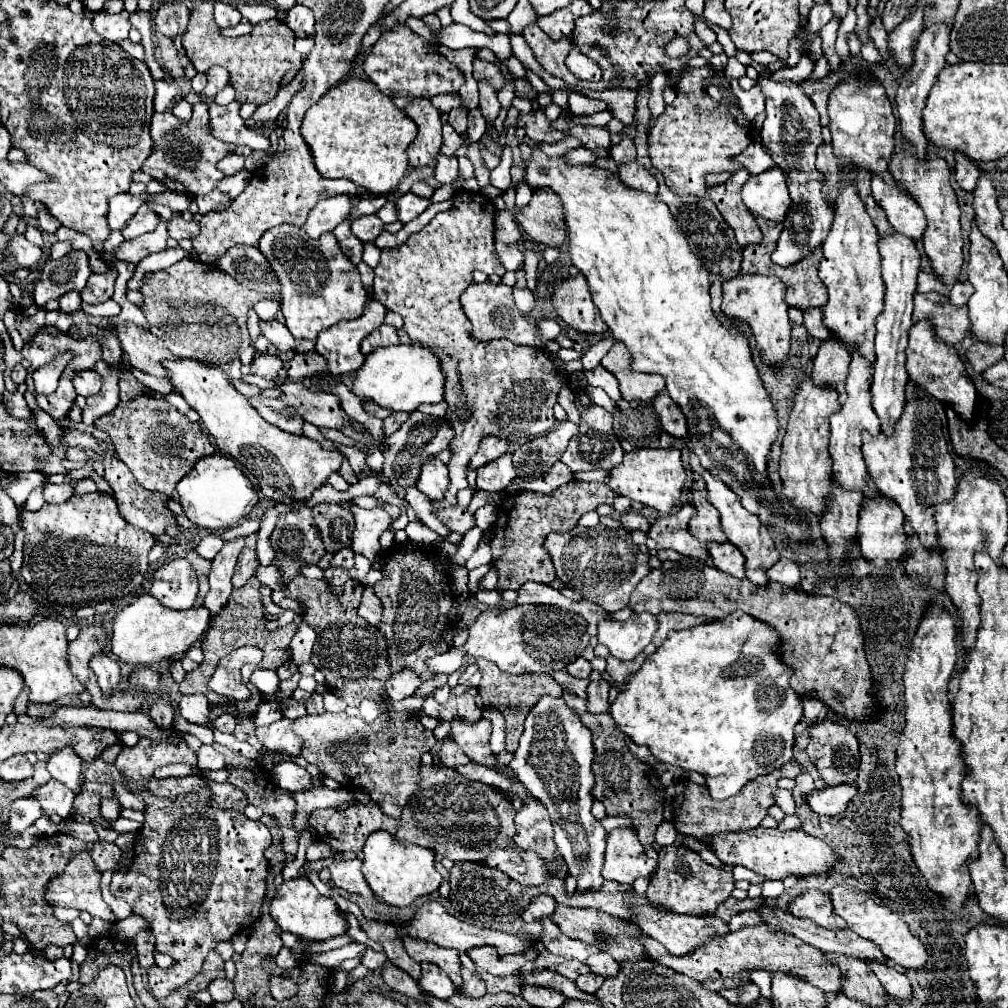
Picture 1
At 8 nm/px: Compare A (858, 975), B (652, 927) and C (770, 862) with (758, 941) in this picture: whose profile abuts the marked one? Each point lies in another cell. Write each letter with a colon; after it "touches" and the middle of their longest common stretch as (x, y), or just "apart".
A: touches (835, 967)
B: touches (683, 954)
C: apart

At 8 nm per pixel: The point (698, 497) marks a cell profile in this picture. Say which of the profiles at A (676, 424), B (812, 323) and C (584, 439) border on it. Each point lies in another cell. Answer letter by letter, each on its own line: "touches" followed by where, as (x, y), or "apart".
A: apart
B: apart
C: apart

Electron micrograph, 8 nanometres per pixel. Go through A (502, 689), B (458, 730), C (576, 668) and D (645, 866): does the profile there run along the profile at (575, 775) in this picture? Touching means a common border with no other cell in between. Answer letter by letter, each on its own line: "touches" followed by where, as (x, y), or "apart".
A: touches (529, 713)
B: touches (513, 771)
C: apart
D: touches (603, 857)

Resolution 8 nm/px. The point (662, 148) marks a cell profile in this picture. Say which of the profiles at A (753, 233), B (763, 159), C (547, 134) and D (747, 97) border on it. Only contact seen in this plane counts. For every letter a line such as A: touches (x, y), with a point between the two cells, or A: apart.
A: touches (707, 191)
B: touches (739, 154)
C: apart
D: touches (745, 118)

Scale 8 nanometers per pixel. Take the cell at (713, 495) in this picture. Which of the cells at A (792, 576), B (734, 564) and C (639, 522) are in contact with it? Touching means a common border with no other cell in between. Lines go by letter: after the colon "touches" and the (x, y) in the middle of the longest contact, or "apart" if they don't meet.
A: touches (770, 567)
B: touches (741, 553)
C: apart

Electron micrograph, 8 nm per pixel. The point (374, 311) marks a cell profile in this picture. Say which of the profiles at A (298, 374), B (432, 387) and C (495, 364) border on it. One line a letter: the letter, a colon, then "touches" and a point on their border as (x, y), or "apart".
A: touches (323, 359)
B: touches (359, 366)
C: touches (381, 303)

